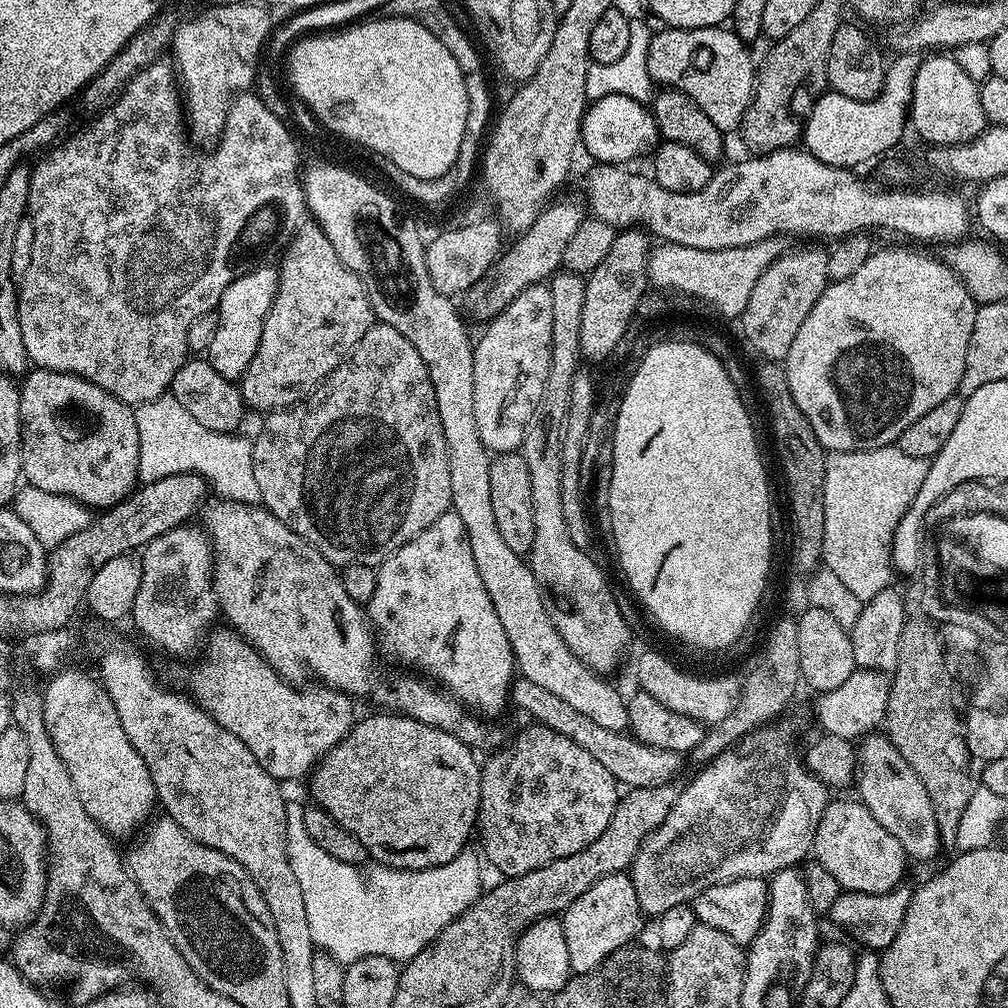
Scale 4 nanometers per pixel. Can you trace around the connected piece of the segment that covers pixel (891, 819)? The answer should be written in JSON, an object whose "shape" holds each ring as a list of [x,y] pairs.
{"shape":[[[869,734],[859,741],[858,784],[859,780],[860,803],[868,807],[870,814],[874,814],[874,818],[878,818],[878,822],[898,838],[898,842],[902,842],[908,857],[913,861],[932,860],[942,851],[938,822],[934,818],[926,786],[922,786],[922,778],[914,774],[910,762],[898,754],[887,735]]]}

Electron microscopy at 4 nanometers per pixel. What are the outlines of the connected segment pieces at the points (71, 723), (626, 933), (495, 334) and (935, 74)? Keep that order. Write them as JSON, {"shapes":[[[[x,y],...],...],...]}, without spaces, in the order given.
{"shapes":[[[[64,668],[48,685],[43,685],[42,691],[46,730],[50,730],[58,758],[70,770],[70,782],[74,782],[86,814],[112,838],[130,835],[136,824],[147,825],[152,807],[155,809],[158,804],[156,787],[142,754],[126,738],[122,722],[118,722],[118,710],[114,710],[103,684],[80,668]]],[[[619,872],[606,874],[606,878],[598,878],[598,882],[594,882],[594,886],[586,890],[586,894],[574,898],[574,902],[570,902],[568,909],[562,913],[562,923],[566,934],[566,950],[570,950],[570,966],[573,973],[583,974],[592,972],[602,961],[610,958],[614,950],[633,943],[639,937],[636,935],[643,930],[646,917],[644,911],[640,909],[631,875],[628,872]]],[[[547,283],[522,290],[510,306],[487,321],[488,329],[475,341],[474,415],[479,437],[489,453],[519,449],[546,390],[546,374],[550,374],[550,326],[554,322],[551,293]]],[[[932,54],[924,58],[914,78],[910,107],[910,128],[922,139],[925,145],[965,144],[986,127],[980,85],[955,60],[952,54]]]]}

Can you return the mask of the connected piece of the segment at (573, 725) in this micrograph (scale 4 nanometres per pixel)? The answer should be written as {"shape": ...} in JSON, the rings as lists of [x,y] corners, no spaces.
{"shape":[[[524,677],[513,681],[510,700],[514,706],[516,704],[532,716],[530,718],[533,721],[546,725],[556,733],[565,734],[572,742],[589,751],[602,766],[606,767],[606,770],[609,770],[610,774],[614,775],[617,783],[625,787],[653,788],[656,785],[669,784],[682,768],[684,758],[681,753],[662,750],[661,747],[642,743],[630,734],[609,730],[606,726],[591,721],[586,714],[579,713],[574,706],[568,705],[550,690],[543,689],[542,686],[535,685]]]}

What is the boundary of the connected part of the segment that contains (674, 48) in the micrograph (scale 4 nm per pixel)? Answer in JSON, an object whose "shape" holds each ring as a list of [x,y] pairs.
{"shape":[[[728,26],[714,28],[669,28],[661,27],[653,35],[650,50],[646,58],[646,66],[650,70],[653,85],[663,86],[665,89],[673,88],[686,94],[718,126],[718,130],[725,134],[739,129],[744,123],[744,115],[752,101],[752,92],[756,89],[757,61],[752,61],[748,53],[749,45],[736,35]]]}

